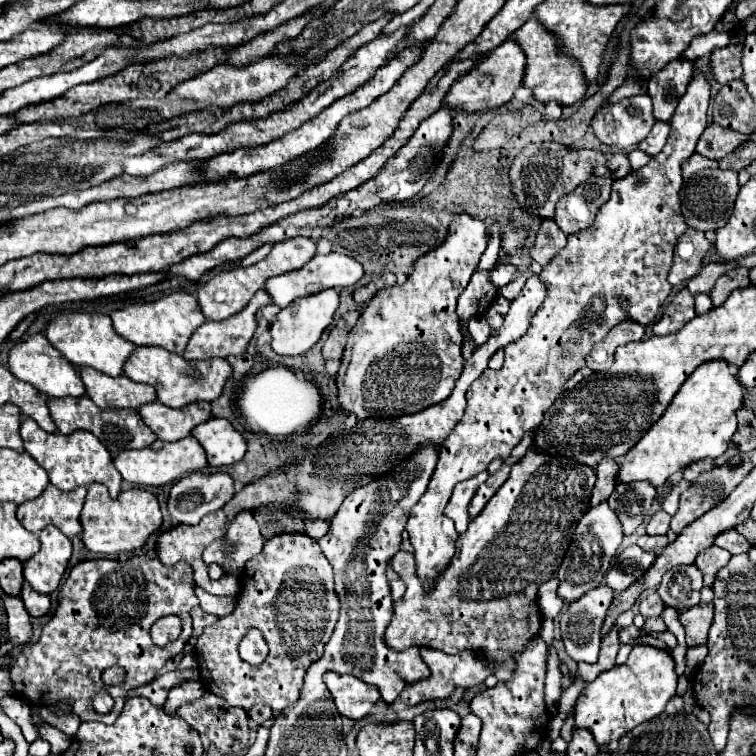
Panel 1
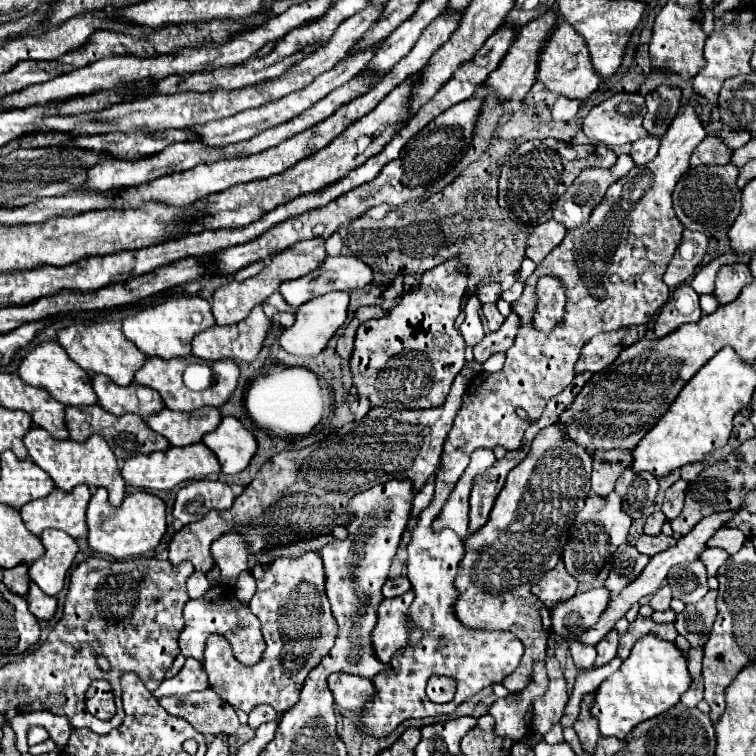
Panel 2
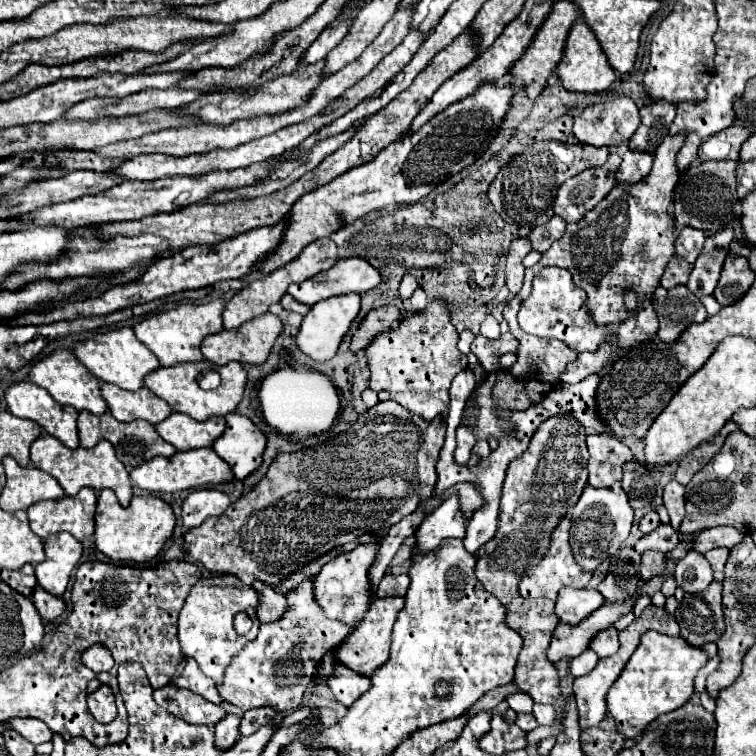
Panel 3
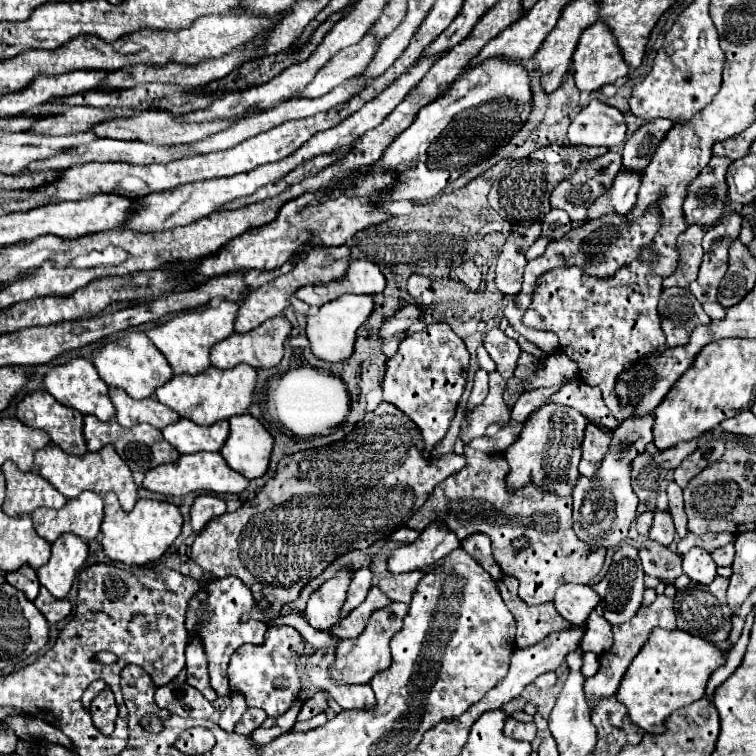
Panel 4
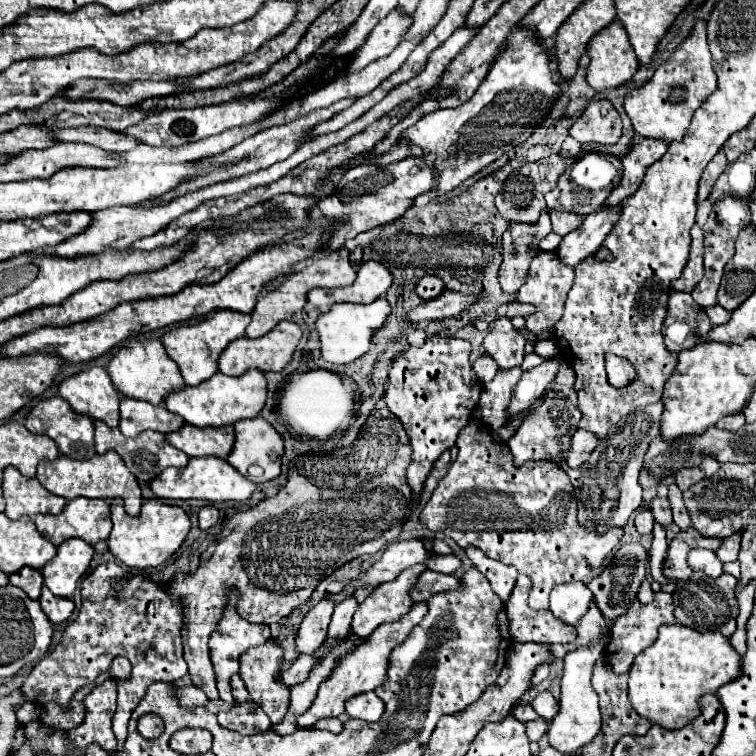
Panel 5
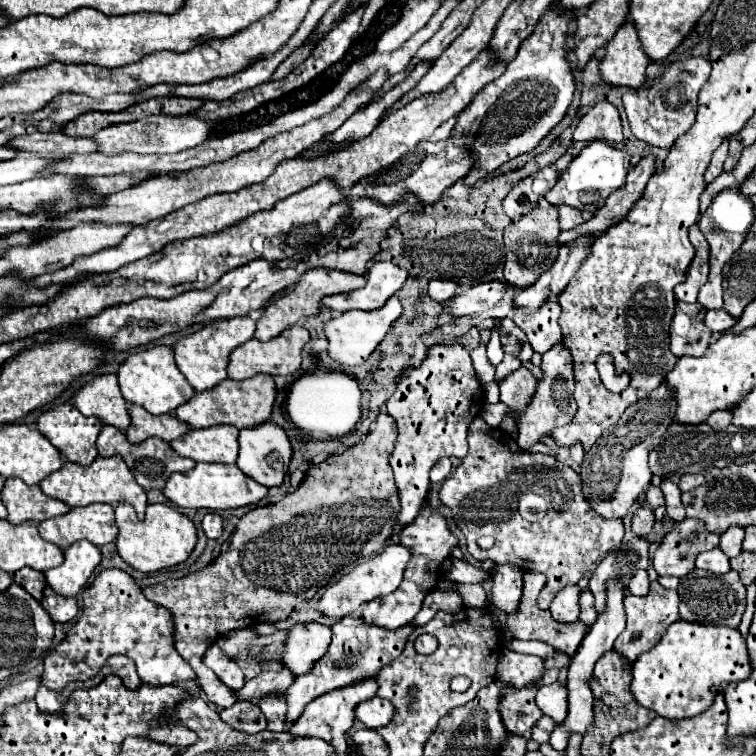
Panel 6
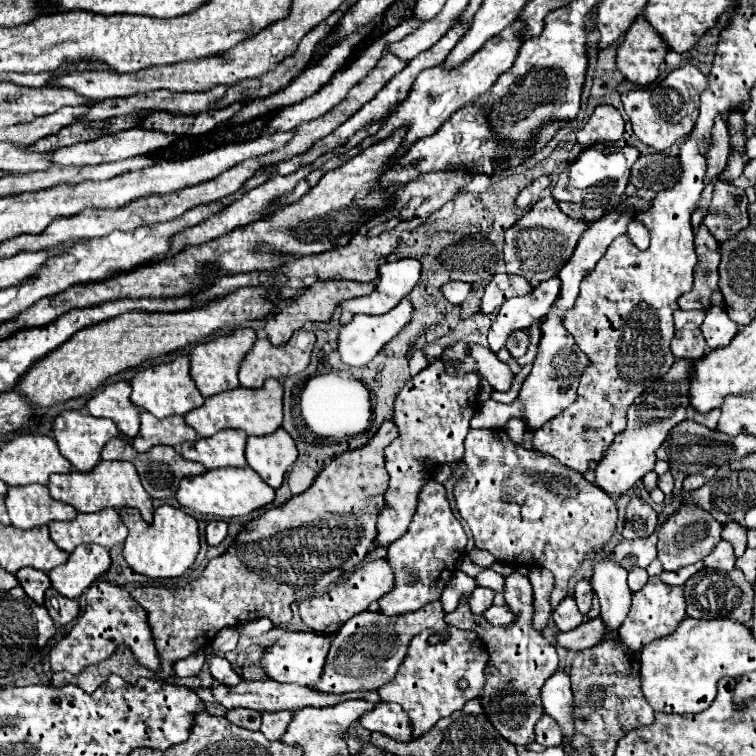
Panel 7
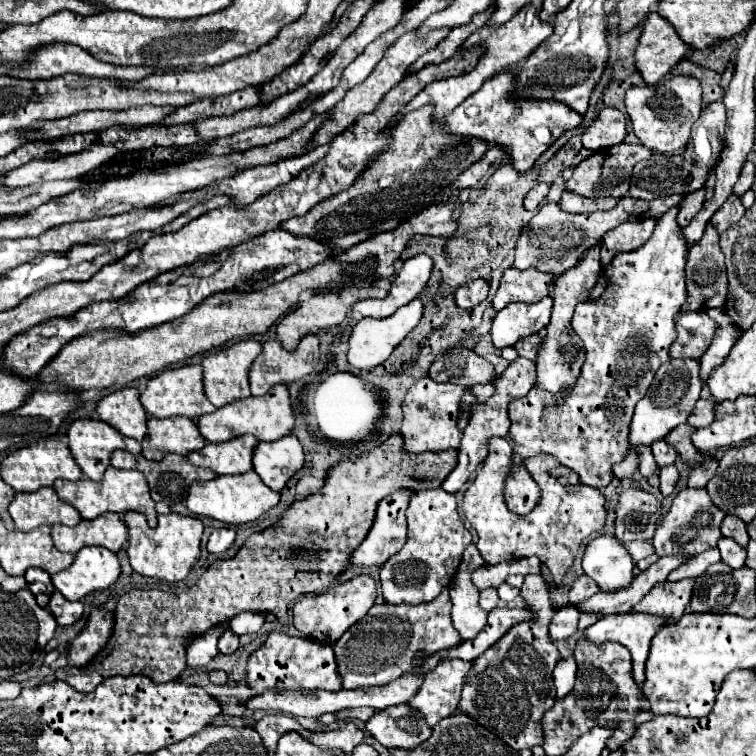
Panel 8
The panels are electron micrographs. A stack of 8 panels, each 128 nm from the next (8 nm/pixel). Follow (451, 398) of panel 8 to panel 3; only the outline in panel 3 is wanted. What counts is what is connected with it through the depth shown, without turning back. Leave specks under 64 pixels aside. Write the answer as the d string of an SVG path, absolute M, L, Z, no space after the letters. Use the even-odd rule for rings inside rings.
M442 300L430 302L424 312L412 314L368 346L370 388L378 392L380 400L394 400L428 422L438 416L446 418L450 384L458 372L468 368L468 358L456 344L458 332L450 324L446 304Z

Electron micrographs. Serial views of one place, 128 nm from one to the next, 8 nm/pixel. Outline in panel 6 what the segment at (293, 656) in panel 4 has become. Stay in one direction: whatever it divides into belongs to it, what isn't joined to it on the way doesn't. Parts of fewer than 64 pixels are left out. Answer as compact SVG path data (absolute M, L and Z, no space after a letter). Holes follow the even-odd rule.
M274 694L262 696L258 706L260 706L262 714L268 720L266 730L272 730L272 732L284 732L286 730L286 712L288 712L288 706L286 706L286 700L282 696L274 696Z

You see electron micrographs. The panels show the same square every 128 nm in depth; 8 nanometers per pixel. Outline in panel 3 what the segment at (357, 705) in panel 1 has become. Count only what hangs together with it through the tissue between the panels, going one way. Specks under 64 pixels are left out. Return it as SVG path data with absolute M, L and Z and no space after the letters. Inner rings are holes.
M334 668L326 684L338 702L342 702L344 706L352 706L352 702L356 702L370 688L372 682L370 678L356 676L354 672L344 672L344 668Z

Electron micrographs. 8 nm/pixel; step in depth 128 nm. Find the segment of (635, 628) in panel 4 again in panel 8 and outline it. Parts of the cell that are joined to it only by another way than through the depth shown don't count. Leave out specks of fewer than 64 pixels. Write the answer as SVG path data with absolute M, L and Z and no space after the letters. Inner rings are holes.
M684 578L680 582L664 582L658 588L652 588L648 596L640 604L636 604L636 612L648 612L654 616L670 618L670 622L680 620L686 606L690 604L694 588L694 578Z

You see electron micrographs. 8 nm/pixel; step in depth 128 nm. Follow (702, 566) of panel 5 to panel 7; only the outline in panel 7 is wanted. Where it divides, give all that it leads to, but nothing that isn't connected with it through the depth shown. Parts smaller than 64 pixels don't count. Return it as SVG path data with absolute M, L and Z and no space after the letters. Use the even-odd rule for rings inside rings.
M720 540L718 546L714 548L714 552L710 556L704 558L704 564L708 568L714 568L714 570L722 570L722 572L730 572L736 568L736 556L734 556L734 550L732 550L732 544L726 542L726 540Z

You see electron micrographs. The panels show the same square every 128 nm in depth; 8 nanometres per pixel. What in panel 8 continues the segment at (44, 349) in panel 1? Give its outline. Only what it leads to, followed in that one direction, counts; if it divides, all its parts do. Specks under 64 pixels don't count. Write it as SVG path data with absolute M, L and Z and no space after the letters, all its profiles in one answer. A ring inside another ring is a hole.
M124 388L104 396L98 402L96 412L100 414L100 420L108 422L122 436L142 440L146 434L148 414L140 404L140 392L136 388Z

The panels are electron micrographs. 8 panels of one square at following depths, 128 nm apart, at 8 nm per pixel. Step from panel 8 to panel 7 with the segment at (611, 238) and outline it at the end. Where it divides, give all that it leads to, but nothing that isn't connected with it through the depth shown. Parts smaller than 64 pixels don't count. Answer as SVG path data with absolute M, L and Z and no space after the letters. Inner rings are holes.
M632 220L632 222L628 224L626 236L632 240L632 244L634 244L636 248L640 248L640 250L644 250L644 248L646 248L646 228L644 228L644 224L642 224L642 222Z

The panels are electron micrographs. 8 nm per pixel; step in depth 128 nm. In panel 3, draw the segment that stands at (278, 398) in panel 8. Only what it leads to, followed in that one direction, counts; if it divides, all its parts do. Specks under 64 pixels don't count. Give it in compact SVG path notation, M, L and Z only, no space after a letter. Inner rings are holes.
M202 360L202 362L196 362L196 364L176 364L176 368L158 368L156 372L146 376L146 388L150 388L158 398L168 402L174 408L174 412L188 414L190 418L202 422L202 420L208 420L210 416L226 416L226 414L234 412L236 406L242 402L246 380L248 378L246 378L244 366L240 362L230 362L226 366L216 366L208 360ZM206 370L216 370L222 378L220 386L214 392L212 390L202 390L198 386L198 376L204 374Z

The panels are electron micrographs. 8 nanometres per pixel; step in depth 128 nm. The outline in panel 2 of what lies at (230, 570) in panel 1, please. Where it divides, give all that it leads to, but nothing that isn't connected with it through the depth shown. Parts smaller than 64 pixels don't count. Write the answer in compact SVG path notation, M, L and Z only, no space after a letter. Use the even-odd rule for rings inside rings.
M230 532L212 544L212 556L222 572L222 582L236 582L238 574L246 570L246 560L250 554L244 538L236 532Z

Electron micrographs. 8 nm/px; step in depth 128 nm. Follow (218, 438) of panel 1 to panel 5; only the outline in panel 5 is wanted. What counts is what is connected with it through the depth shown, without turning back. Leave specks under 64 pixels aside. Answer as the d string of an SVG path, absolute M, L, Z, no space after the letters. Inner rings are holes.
M252 418L252 420L240 420L234 424L236 430L236 442L228 456L228 462L248 480L262 484L268 480L274 480L280 474L282 466L282 454L284 454L284 440L282 436L264 420L264 418Z

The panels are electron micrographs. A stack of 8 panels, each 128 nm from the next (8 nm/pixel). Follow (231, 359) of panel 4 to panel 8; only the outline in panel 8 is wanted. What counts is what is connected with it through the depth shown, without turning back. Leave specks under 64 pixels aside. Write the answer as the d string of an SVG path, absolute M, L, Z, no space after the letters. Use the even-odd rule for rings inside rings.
M304 336L296 352L282 348L278 340L264 342L262 354L254 360L250 368L250 388L252 396L264 396L276 384L290 384L306 374L310 374L320 356L318 336Z

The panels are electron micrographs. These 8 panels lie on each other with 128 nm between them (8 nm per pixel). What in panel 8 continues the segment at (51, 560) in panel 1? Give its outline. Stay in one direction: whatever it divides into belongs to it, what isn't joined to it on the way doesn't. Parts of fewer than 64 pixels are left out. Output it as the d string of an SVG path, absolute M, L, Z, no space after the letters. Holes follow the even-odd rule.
M102 546L82 548L74 564L52 576L54 588L68 600L82 600L92 592L110 588L120 576L120 562L114 552Z

